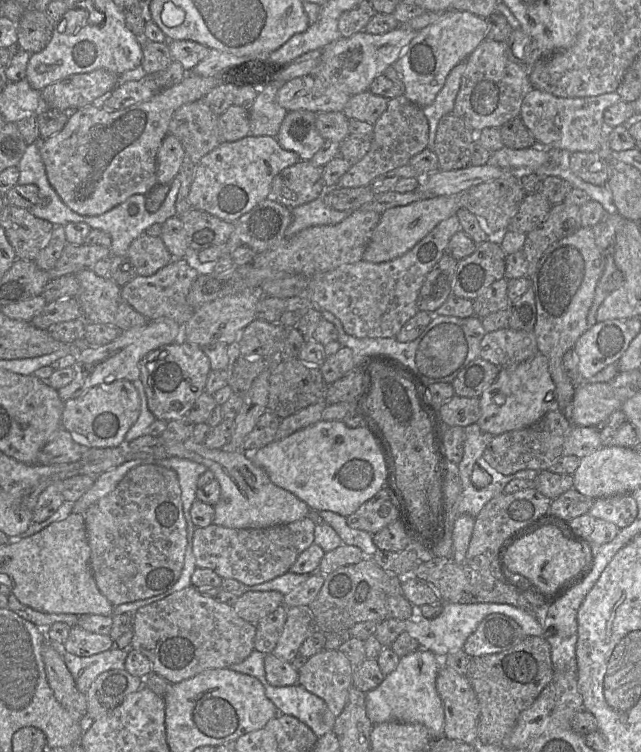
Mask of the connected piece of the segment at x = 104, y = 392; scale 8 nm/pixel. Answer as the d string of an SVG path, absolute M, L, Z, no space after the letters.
M116 380L102 383L88 389L82 395L64 402L61 427L88 447L118 447L125 444L125 435L137 421L140 409L139 393L133 382Z

